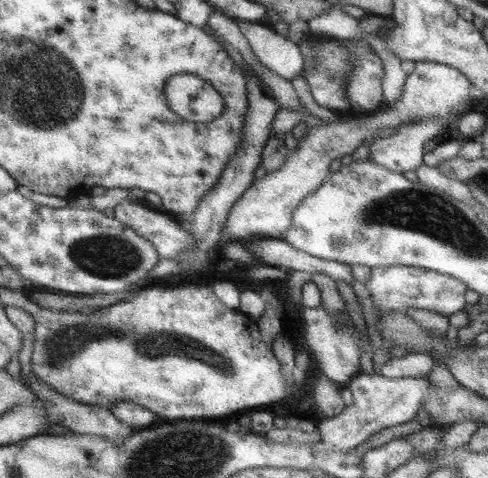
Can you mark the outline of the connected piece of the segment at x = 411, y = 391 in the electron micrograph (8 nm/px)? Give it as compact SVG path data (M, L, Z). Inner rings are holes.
M360 372L346 384L346 388L354 395L354 404L344 407L341 414L319 422L317 430L322 436L322 441L330 443L332 451L344 454L381 430L412 421L422 407L424 396L428 394L428 386L430 386L428 375L412 379L391 379L383 374L370 375Z

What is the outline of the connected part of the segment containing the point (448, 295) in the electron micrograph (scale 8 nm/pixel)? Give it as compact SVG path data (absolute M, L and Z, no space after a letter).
M375 266L366 288L382 314L407 312L408 308L414 307L432 309L448 317L458 310L466 310L468 305L464 299L468 285L463 280L416 266Z

